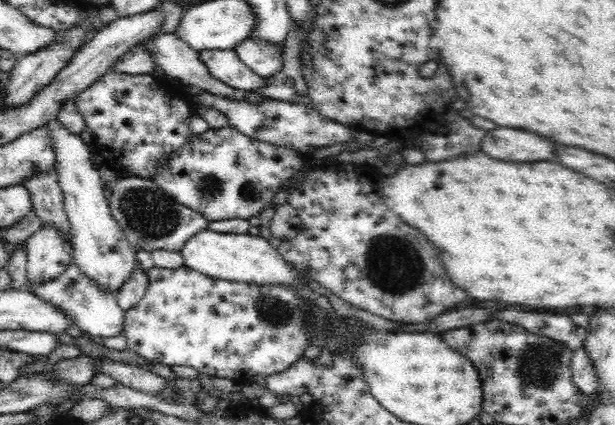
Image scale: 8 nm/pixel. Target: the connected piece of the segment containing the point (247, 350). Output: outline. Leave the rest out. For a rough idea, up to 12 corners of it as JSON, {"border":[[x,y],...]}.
{"border":[[154,266],[126,349],[231,380],[307,349],[293,288]]}

